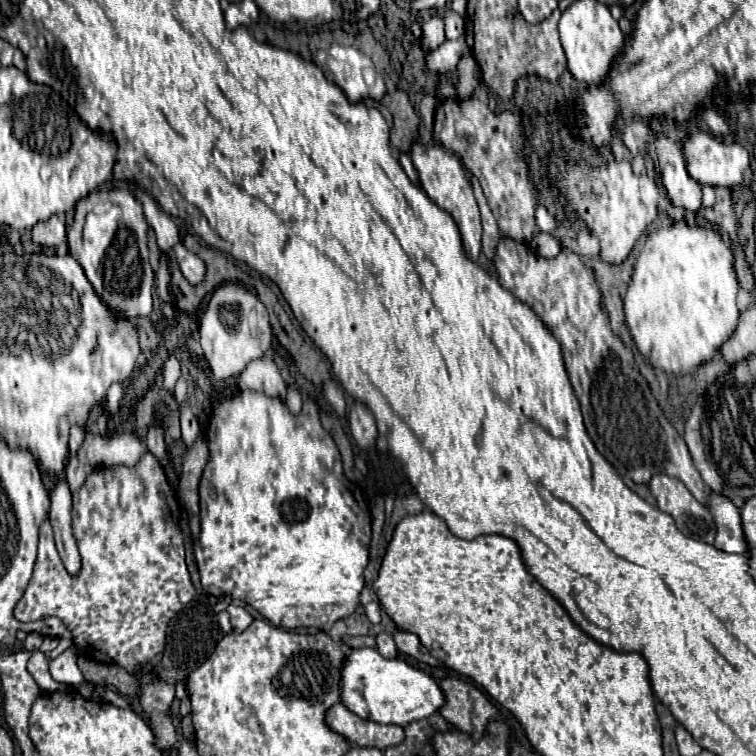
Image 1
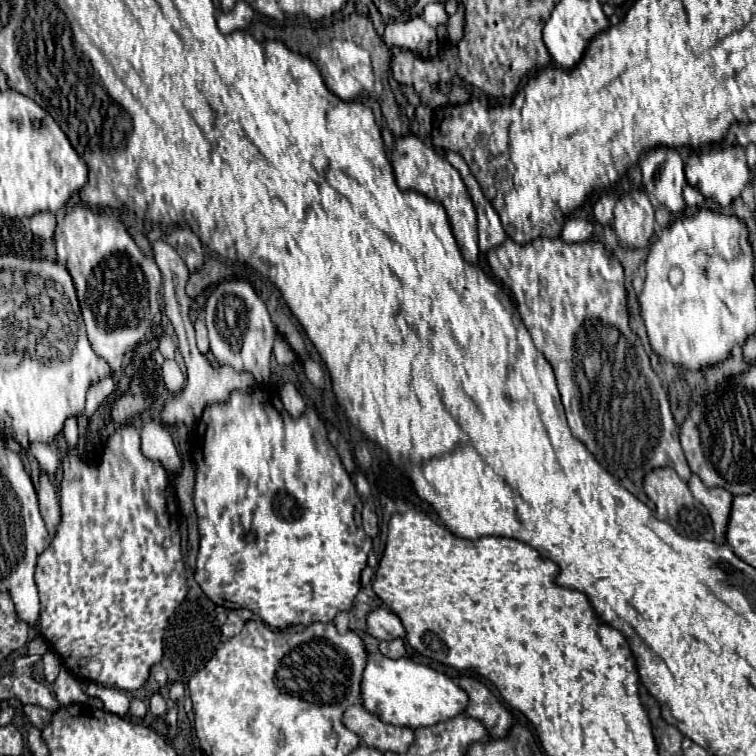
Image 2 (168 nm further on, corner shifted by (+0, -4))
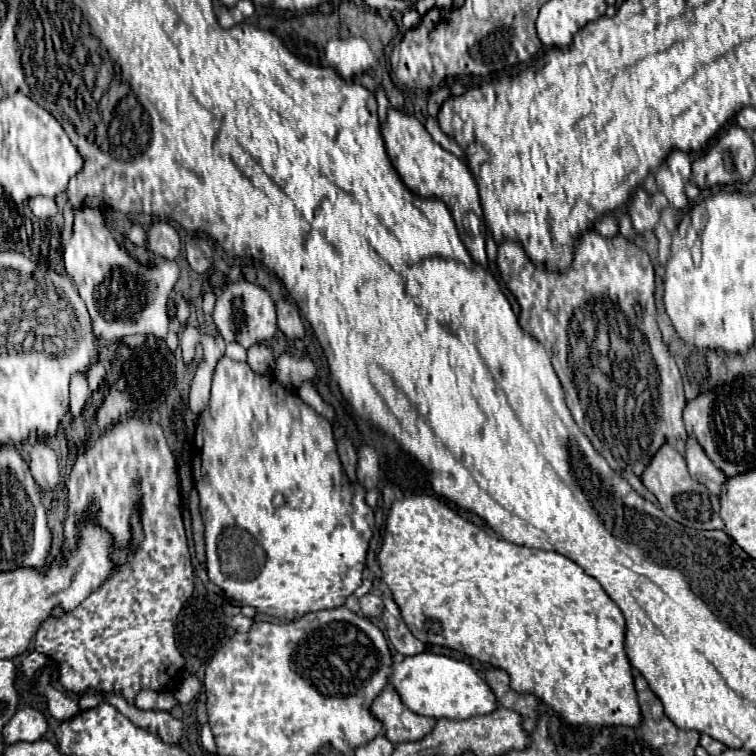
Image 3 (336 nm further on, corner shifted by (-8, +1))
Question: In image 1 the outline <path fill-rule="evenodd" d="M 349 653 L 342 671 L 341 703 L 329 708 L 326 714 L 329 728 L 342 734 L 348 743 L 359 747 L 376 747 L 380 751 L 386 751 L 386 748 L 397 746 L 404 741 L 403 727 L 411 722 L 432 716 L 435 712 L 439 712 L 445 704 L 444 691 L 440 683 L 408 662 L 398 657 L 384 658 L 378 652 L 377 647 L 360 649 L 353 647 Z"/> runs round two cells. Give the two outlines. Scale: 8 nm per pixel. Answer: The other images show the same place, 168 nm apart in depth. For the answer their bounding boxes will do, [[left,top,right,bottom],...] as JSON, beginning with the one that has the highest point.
[[341,647,445,727],[326,703,405,751]]

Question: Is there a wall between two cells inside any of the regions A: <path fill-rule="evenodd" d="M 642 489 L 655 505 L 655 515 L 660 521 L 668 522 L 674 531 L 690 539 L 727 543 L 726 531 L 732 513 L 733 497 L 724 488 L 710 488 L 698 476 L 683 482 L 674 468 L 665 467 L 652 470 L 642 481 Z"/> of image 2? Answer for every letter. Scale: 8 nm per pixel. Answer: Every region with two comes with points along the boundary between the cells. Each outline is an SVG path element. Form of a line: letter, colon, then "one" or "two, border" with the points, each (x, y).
A: two, border (688, 483), (689, 491), (706, 508), (707, 514), (711, 519), (713, 540)

